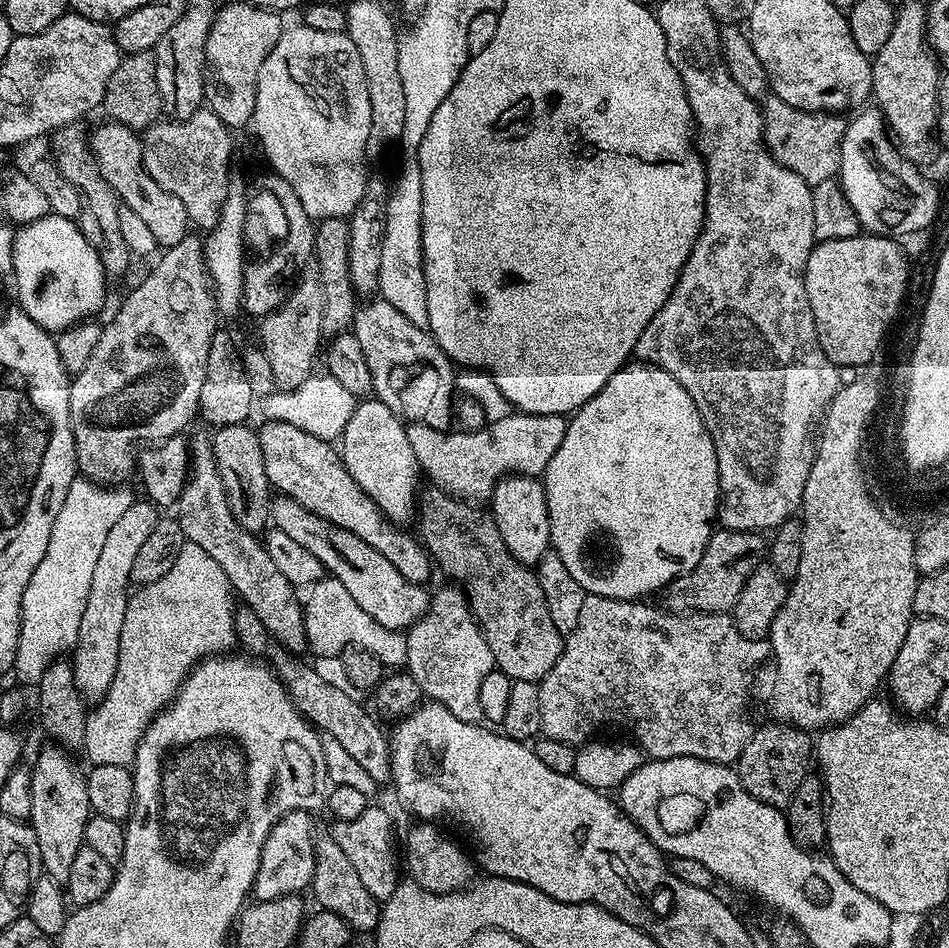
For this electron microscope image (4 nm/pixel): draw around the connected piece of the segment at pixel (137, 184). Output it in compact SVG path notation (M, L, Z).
M107 123L90 136L92 155L98 158L100 173L116 192L121 205L130 207L146 222L147 229L154 234L161 249L178 246L178 242L182 242L182 238L190 232L186 206L182 206L182 201L174 198L174 194L166 194L166 190L162 190L162 186L158 186L154 178L150 178L142 158L144 145L141 137L125 124Z

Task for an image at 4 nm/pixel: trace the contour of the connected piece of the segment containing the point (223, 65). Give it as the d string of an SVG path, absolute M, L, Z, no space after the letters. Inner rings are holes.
M251 2L244 4L228 4L217 7L216 17L210 26L210 32L206 38L206 50L204 51L204 62L207 75L210 77L204 82L204 99L207 107L229 129L237 130L243 124L247 125L254 114L256 95L258 94L258 70L262 70L262 62L266 62L266 54L274 50L278 38L284 32L285 21L282 22L281 13L268 12L264 8L255 8Z

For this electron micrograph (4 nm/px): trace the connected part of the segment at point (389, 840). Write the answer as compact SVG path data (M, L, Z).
M369 806L358 818L336 820L333 825L330 838L341 847L352 869L360 877L362 886L366 887L376 900L381 902L388 900L400 883L398 877L400 854L399 851L398 854L396 852L396 836L389 814L382 808Z

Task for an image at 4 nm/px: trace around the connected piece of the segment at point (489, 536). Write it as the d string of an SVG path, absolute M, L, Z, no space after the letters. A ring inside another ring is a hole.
M431 491L425 496L423 493L418 500L418 536L429 557L438 565L439 571L441 568L446 575L456 580L468 580L466 595L472 614L484 631L490 654L494 654L496 668L505 672L511 680L543 680L544 675L558 662L564 649L565 637L561 636L558 626L554 626L550 610L546 610L546 598L542 598L542 586L535 571L529 565L518 562L518 558L506 550L506 542L502 542L502 534L498 534L498 526L491 511L484 509L483 512L480 509L483 507L467 500L457 500L446 492Z

